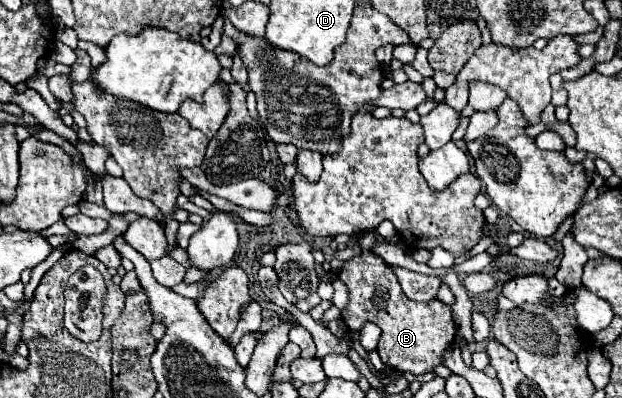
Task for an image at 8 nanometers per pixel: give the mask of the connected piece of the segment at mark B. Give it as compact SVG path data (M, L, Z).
M370 252L348 260L338 276L348 286L348 306L342 312L346 328L350 332L360 332L366 322L380 326L382 336L378 340L378 354L386 366L400 372L422 374L440 364L442 354L450 348L456 336L450 306L440 300L416 302L406 298L390 266Z

